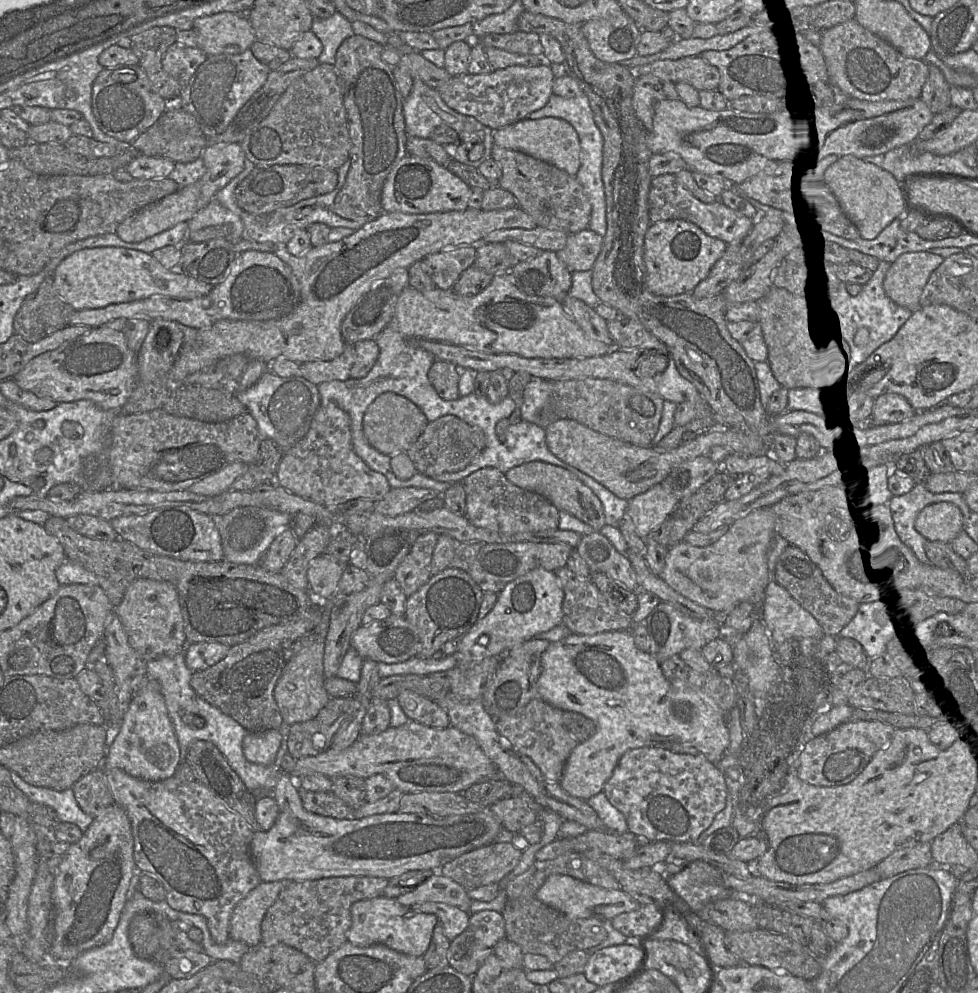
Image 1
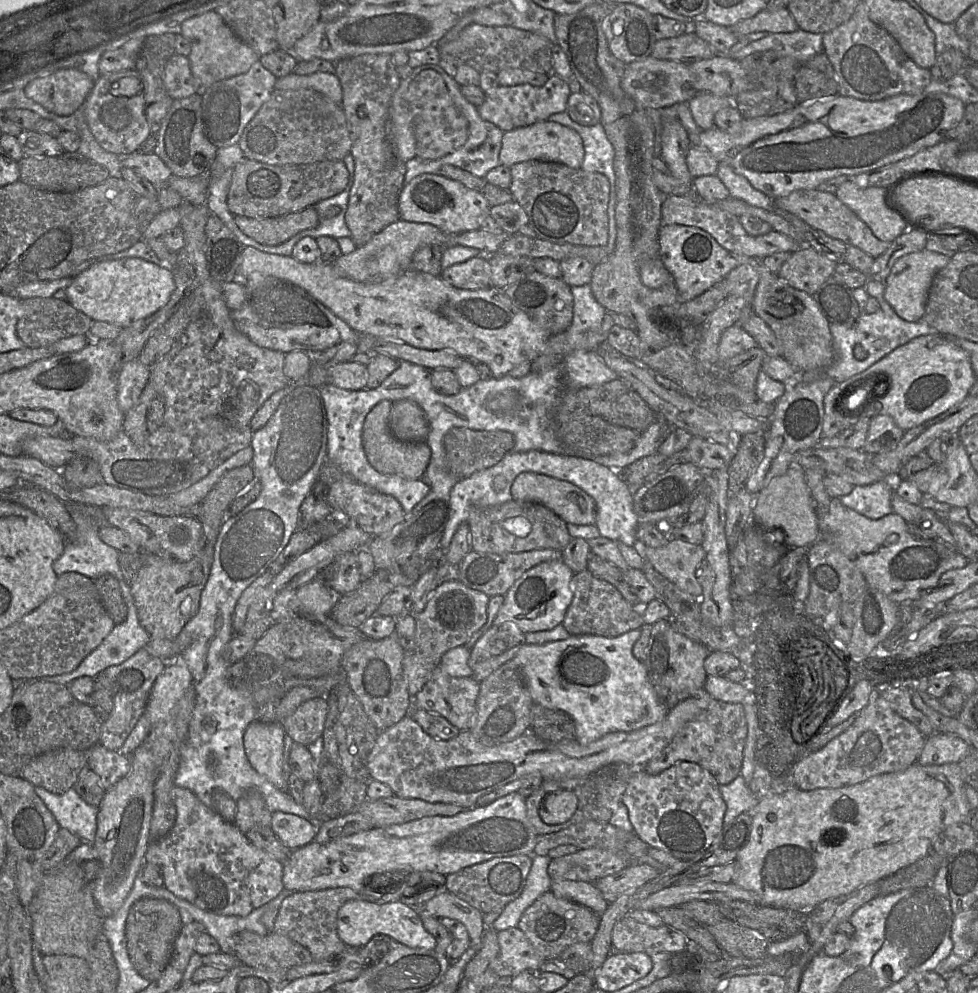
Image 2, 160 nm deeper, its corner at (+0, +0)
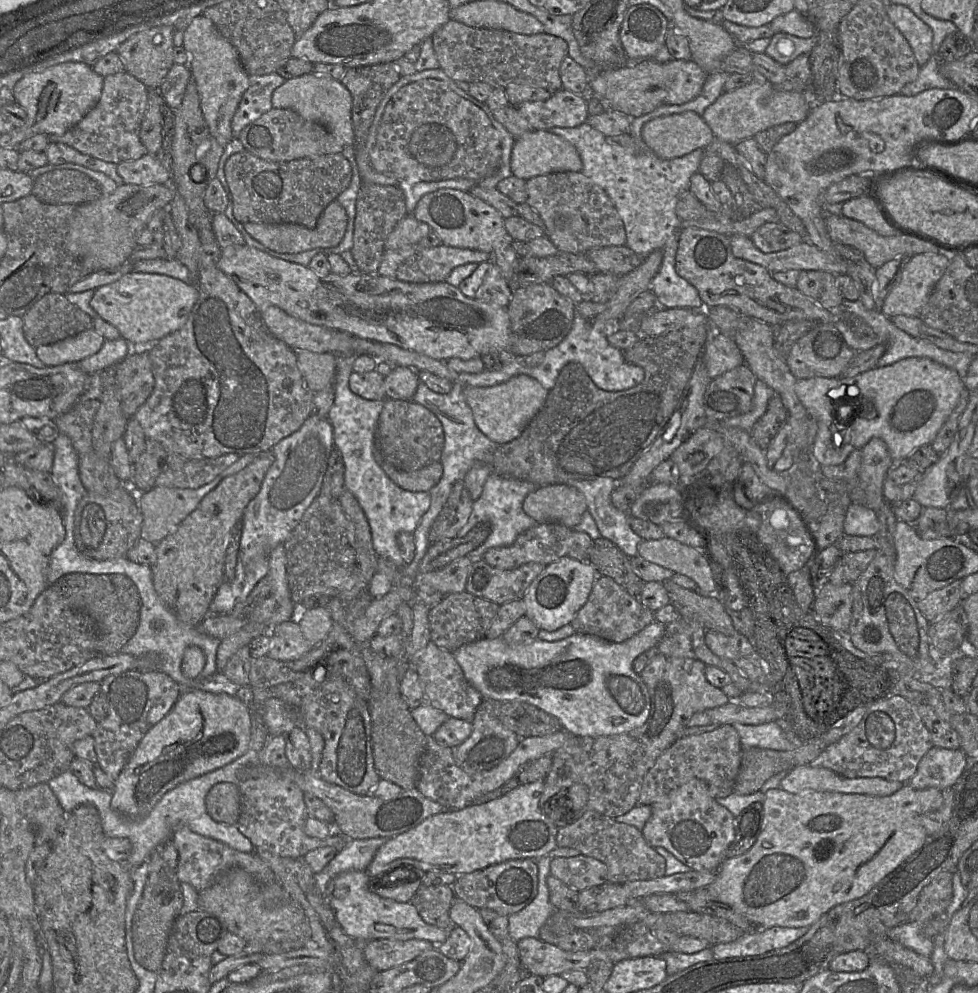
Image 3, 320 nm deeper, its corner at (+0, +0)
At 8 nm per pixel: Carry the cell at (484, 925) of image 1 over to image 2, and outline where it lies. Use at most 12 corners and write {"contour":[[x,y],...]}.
{"contour":[[517,927],[497,931],[495,972],[539,972],[544,961]]}

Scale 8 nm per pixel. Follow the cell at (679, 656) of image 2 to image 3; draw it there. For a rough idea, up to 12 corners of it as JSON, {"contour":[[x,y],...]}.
{"contour":[[655,655],[651,710],[622,734],[570,736],[539,806],[576,784],[586,811],[617,818],[695,713],[730,702],[700,659]]}

